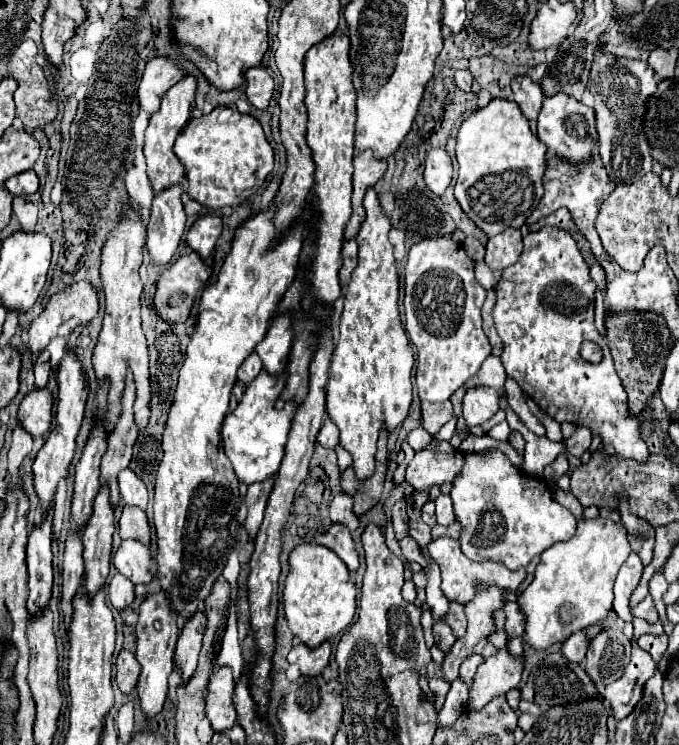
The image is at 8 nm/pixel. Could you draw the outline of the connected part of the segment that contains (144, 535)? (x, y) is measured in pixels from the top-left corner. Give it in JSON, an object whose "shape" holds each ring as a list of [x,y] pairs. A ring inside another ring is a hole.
{"shape":[[[123,506],[121,518],[119,518],[119,536],[123,540],[133,538],[145,546],[149,546],[149,522],[141,508],[129,508]]]}

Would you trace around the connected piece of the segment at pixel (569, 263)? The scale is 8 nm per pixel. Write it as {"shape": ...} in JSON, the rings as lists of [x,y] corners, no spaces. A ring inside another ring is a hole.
{"shape":[[[551,226],[527,234],[523,238],[523,252],[519,260],[501,272],[501,280],[497,282],[495,292],[497,302],[493,308],[493,322],[505,344],[501,362],[507,376],[511,376],[523,388],[523,392],[527,392],[537,402],[537,406],[559,424],[573,422],[577,426],[587,426],[593,434],[601,436],[603,444],[611,444],[617,454],[633,460],[645,460],[649,456],[649,450],[639,436],[639,420],[629,416],[627,394],[613,368],[609,346],[593,324],[595,284],[571,234],[567,234],[565,230],[555,230]],[[583,340],[591,340],[601,346],[603,360],[599,364],[585,362],[579,356]]]}

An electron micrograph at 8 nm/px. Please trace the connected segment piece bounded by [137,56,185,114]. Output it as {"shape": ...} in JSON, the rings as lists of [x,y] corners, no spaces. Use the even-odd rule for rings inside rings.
{"shape":[[[167,56],[151,58],[147,62],[147,68],[137,92],[141,110],[145,110],[147,114],[155,112],[163,92],[169,90],[173,84],[177,84],[183,78],[183,74],[185,74],[183,66],[177,60],[171,60]]]}

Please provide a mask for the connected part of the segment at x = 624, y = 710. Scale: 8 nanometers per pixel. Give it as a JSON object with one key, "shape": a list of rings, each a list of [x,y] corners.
{"shape":[[[631,640],[631,662],[627,664],[627,668],[623,670],[623,676],[609,684],[603,692],[603,698],[611,704],[613,708],[613,718],[619,722],[625,716],[631,714],[631,710],[637,706],[637,702],[641,700],[645,682],[655,674],[657,664],[653,662],[653,658],[641,650],[637,646],[637,640]]]}

